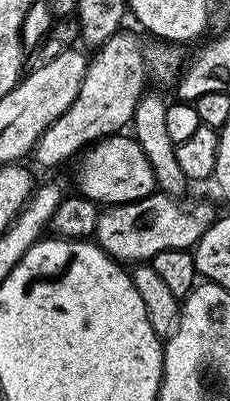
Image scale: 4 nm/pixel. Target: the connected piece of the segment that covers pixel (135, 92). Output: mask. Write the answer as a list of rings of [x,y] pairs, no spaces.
[[[119,30],[100,45],[95,51],[96,57],[93,55],[89,61],[78,98],[74,98],[67,110],[38,138],[34,157],[42,167],[56,168],[76,151],[79,153],[89,142],[119,133],[123,124],[131,125],[135,108],[149,87],[148,72],[152,72],[156,80],[171,81],[181,71],[181,49],[177,45],[167,42],[148,43],[152,44],[144,45],[134,33]]]

